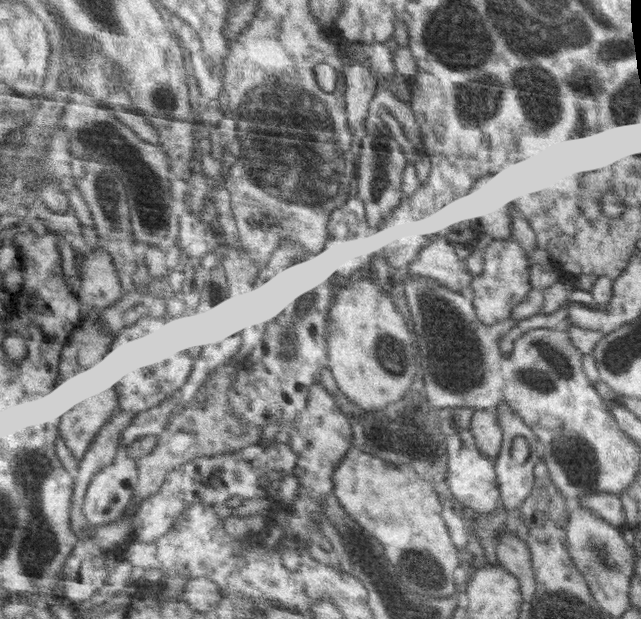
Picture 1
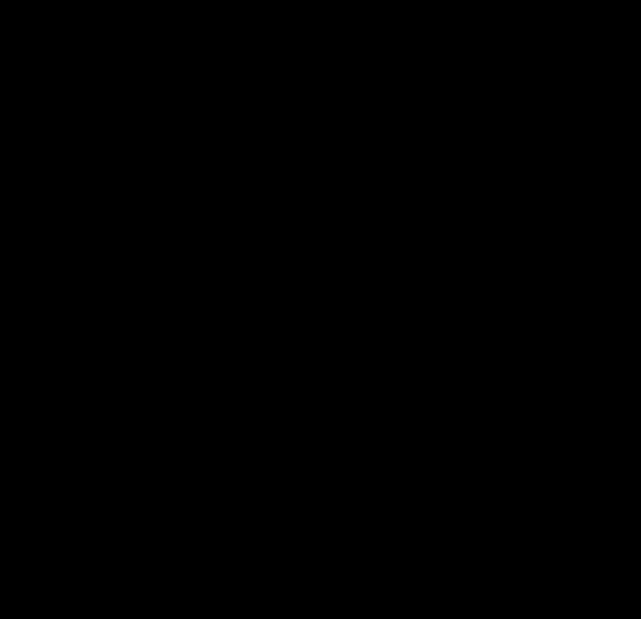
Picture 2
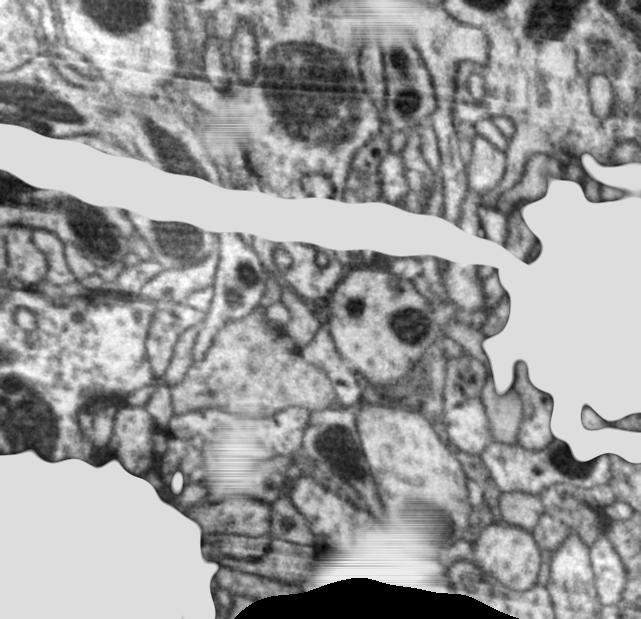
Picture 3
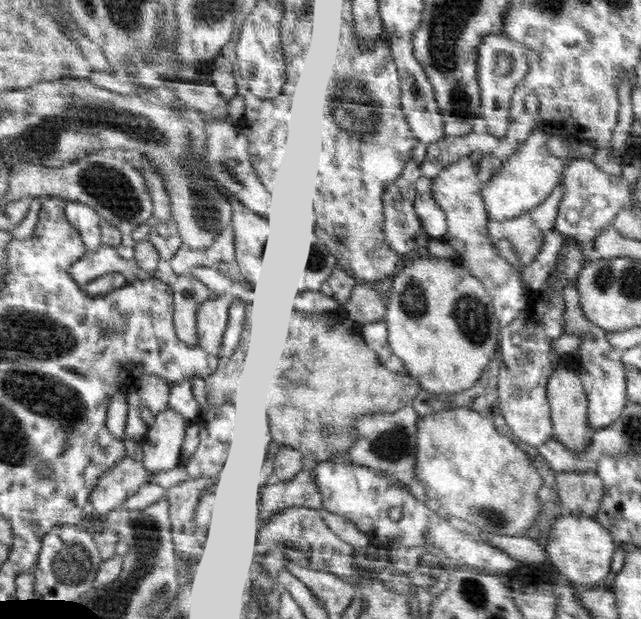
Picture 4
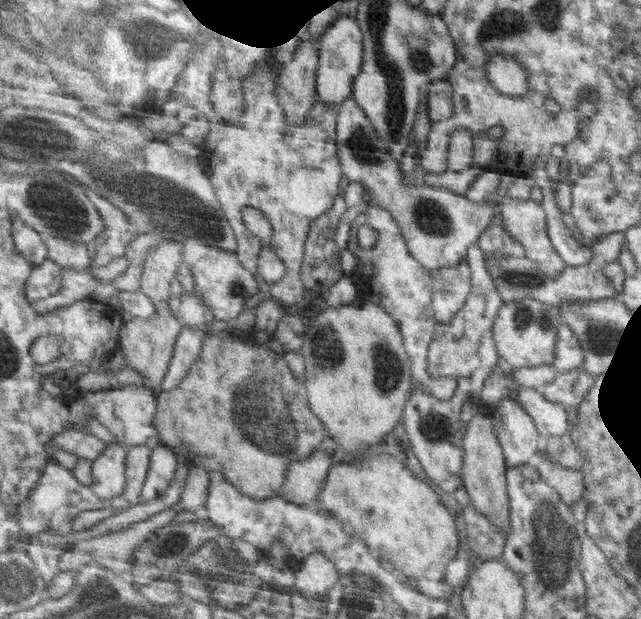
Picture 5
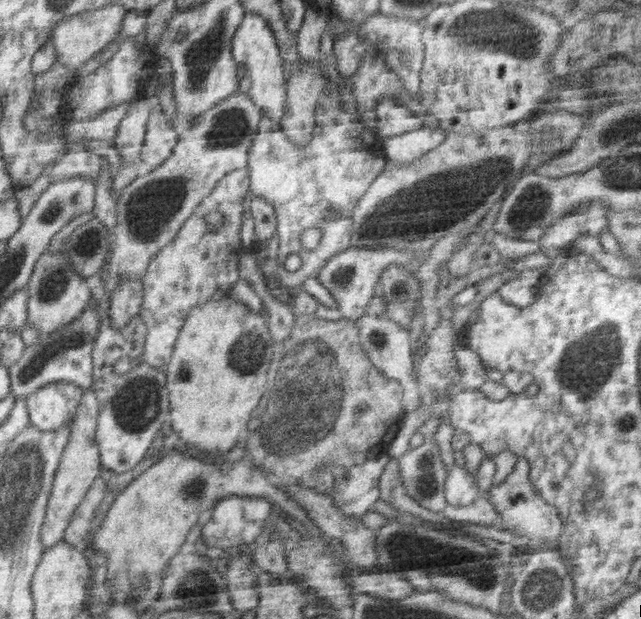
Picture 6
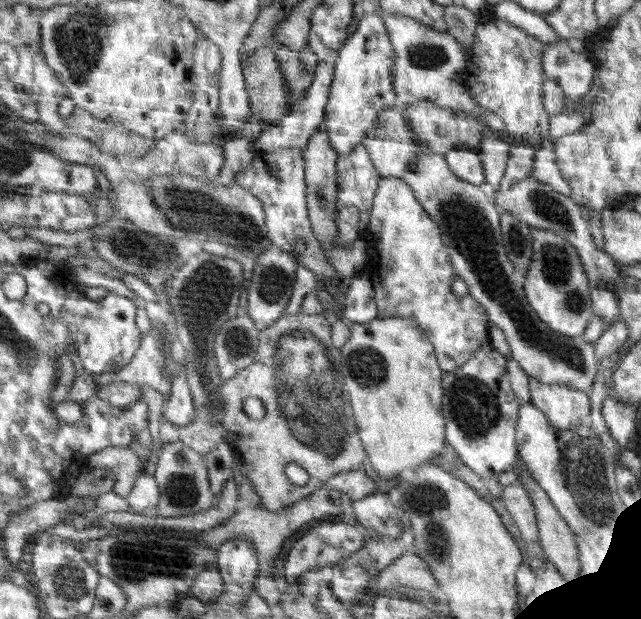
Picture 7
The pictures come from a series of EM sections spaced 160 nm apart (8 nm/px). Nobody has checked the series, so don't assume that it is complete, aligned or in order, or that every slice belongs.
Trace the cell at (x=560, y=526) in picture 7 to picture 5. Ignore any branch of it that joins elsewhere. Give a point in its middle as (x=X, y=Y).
(x=485, y=470)

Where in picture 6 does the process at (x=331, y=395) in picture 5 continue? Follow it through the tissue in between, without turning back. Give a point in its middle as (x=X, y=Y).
(x=218, y=369)

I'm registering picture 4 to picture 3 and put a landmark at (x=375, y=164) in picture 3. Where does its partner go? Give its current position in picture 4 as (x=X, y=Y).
(x=417, y=188)

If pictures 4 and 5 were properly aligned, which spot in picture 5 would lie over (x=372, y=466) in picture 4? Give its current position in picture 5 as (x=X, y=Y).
(x=289, y=500)

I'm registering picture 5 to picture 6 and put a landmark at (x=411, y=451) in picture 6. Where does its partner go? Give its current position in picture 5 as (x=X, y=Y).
(x=157, y=450)

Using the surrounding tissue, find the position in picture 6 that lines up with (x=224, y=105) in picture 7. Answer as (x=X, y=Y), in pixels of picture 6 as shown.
(x=396, y=104)

